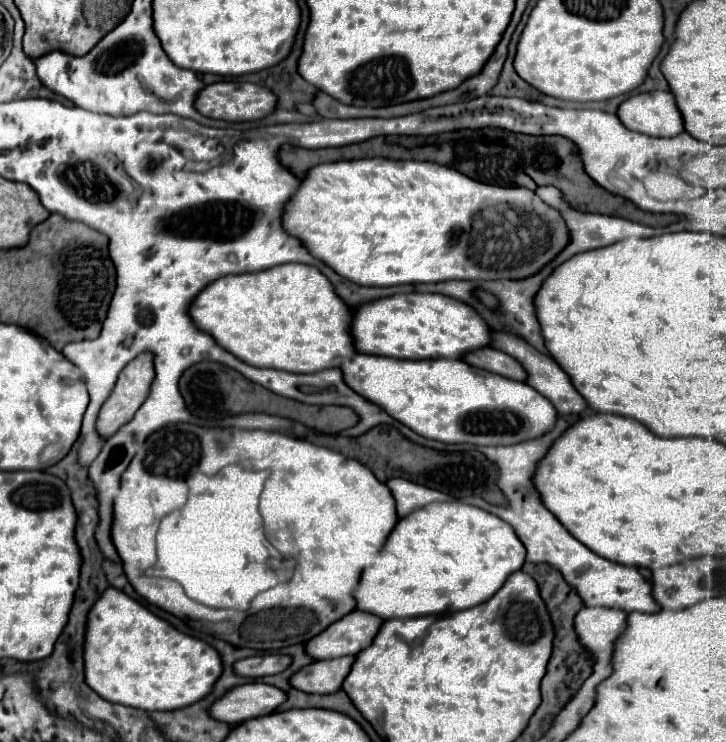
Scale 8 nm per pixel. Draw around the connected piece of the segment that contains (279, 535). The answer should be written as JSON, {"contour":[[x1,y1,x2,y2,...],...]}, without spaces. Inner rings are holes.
{"contour":[[178,423,178,425,168,425,156,433,152,433,148,437,148,443,144,445,144,449,138,451,136,455,136,461,130,463,130,467,126,469,124,477,122,477,122,485,120,485,120,491,116,493,116,499,114,499,114,525,112,525,112,541,116,543,116,549,124,561,124,571,130,579,130,583,134,585,134,589,146,597,150,603,154,603,156,607,180,617,180,619,186,619,190,623,194,623,194,627,198,631,204,631,204,633,210,633,214,637,220,637,224,641,230,641,232,645,236,647,252,647,252,649,260,649,260,651,276,651,276,649,282,649,282,647,290,647,290,645,296,645,296,643,306,643,308,639,320,635,328,625,332,625,336,619,342,619,344,615,352,613,356,609,356,599,352,595,352,591,356,591,358,583,360,583,360,575,362,575,362,569,368,565,368,559,378,551,380,547,380,541,384,545,384,539,388,539,388,535,392,533,392,527,396,527,398,523,398,515,396,515,396,501,392,499,390,495,392,491,388,491,388,485,378,481,374,477,374,473,362,465,360,461,356,459,348,459,344,457,342,453,336,453,336,451,330,451,326,447,318,447,318,445,312,445,308,441,302,441,298,437,292,437,292,435,284,435,284,433,270,433,270,431,244,431,244,429,204,429,204,427,196,427,196,425,188,425,188,423],[202,461,202,471,206,471,206,475,214,475,218,473,222,467,226,465,232,465,232,463,240,463,242,469,248,469,248,471,272,471,268,481,264,483,264,491,262,491,262,501,260,501,260,511,262,511,262,517,264,517,264,525,266,525,266,535,268,535,268,541,278,549,278,551,298,551,296,559,288,561,290,567,296,567,294,569,294,575,286,581,286,583,280,583,264,593,260,593,254,601,252,601,252,607,248,611,232,611,232,609,212,609,208,605,202,605,198,601,192,601,190,597,186,597,186,593,182,591,182,587,178,583,172,583,168,579,160,579,160,577,148,577,144,571,154,565,154,559,156,559,156,545,154,545,154,535,158,531,158,523,164,515,172,513,172,511,178,511,178,507,184,507,186,503,186,497,188,497,188,485,186,485,186,477,188,477,188,471,192,471,194,467,198,467]]}

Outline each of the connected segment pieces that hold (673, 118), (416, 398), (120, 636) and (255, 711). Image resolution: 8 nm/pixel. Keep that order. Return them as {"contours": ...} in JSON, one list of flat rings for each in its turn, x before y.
{"contours":[[[670,91,632,95,618,107,616,115,624,127,650,137,676,137,684,133,684,119]],[[358,353,354,359,342,365,344,381,354,387,354,391,368,401,382,407,390,417,404,423,418,435,426,439,436,439,442,443,472,443,472,445,512,445,528,439,538,439,548,433,556,423,556,409,544,395,528,387,528,383,512,381,502,375,488,373,478,367,470,367,464,361,402,361,384,359]],[[110,587,88,613,86,683,106,701,144,711,174,711,204,699,222,675,220,653]],[[248,683,228,691,210,707,210,715,218,721,234,725,246,719,262,717,276,711,286,701,286,693,274,685]]]}

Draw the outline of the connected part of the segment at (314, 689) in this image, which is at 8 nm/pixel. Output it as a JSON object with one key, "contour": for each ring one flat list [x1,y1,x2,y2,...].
{"contour":[[338,657,338,659,326,659,326,661,314,661,312,665,300,669,290,681,296,689,302,689,306,693,336,693,342,689,344,679,348,677,356,657]]}

